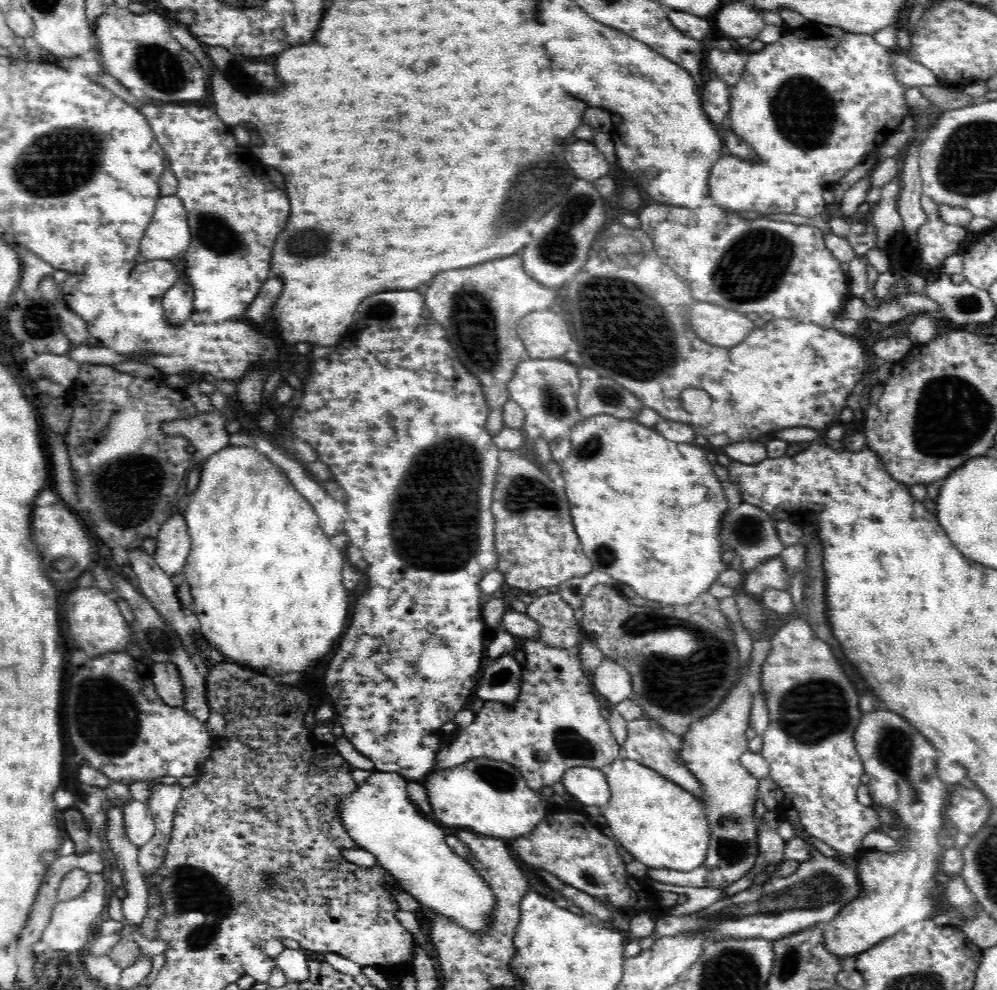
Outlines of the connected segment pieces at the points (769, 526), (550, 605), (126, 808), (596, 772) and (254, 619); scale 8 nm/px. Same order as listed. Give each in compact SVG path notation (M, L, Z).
M742 502L736 510L730 510L724 514L720 538L722 538L724 546L732 548L736 555L742 559L742 568L749 573L766 565L770 558L780 556L785 549L786 546L782 544L775 524L776 520L764 513L763 510Z
M558 593L535 597L526 606L525 613L540 627L535 640L555 647L571 647L584 638L580 623L574 617L574 609Z
M129 800L122 807L125 836L138 849L154 836L156 823L148 810L146 802Z
M575 766L566 770L564 782L567 793L580 804L580 809L587 806L603 807L608 804L611 790L606 776L600 769L588 766Z
M230 444L225 448L222 448L219 452L212 454L212 456L206 460L206 463L202 468L199 482L200 483L192 497L190 497L190 502L184 512L188 534L191 538L191 549L189 550L188 560L186 560L183 571L186 576L184 582L189 584L192 596L194 596L194 606L196 606L196 610L204 610L204 612L206 612L206 618L198 618L198 620L200 620L199 624L202 624L202 628L199 628L199 630L202 630L204 638L208 638L208 642L212 642L212 644L216 646L218 652L222 652L224 656L228 656L233 664L242 664L242 666L246 666L246 668L250 668L250 670L254 670L254 672L262 672L262 668L272 668L274 672L288 672L288 674L290 674L290 672L308 672L308 670L312 670L312 668L316 666L318 660L322 660L324 656L328 656L328 652L334 652L334 650L336 650L336 644L338 644L336 638L340 638L340 636L345 633L344 626L346 626L346 618L350 616L351 610L348 610L348 590L344 588L341 575L342 568L346 563L344 551L334 548L334 546L331 545L330 537L326 536L320 528L319 518L317 517L315 510L309 505L309 502L305 501L304 497L292 487L288 477L286 477L275 465L272 465L270 460L264 457L264 454L260 452L257 445L246 448L246 446Z

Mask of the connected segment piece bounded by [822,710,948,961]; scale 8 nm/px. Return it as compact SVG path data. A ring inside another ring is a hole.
M874 710L864 712L861 716L858 730L855 730L855 747L860 760L864 763L864 770L872 777L889 778L898 785L899 798L896 802L896 809L899 810L900 822L906 826L903 830L903 837L900 839L902 843L900 852L886 853L881 850L865 849L859 853L854 868L858 871L866 892L858 901L844 906L832 921L822 925L825 949L833 956L841 957L846 961L852 961L860 953L878 945L880 941L894 937L910 924L932 919L938 914L929 890L938 886L933 878L937 873L938 856L944 850L942 839L938 840L938 838L940 832L945 832L942 817L944 797L948 796L947 785L941 782L935 769L935 762L939 756L938 750L934 750L932 744L922 734L916 734L916 728L912 728L904 718L896 718L896 714L892 712Z

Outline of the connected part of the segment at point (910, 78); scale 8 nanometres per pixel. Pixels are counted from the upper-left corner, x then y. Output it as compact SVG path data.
M894 50L891 54L891 67L896 72L898 83L908 89L910 87L920 88L922 86L937 86L940 84L938 77L919 62L914 62L908 55Z

